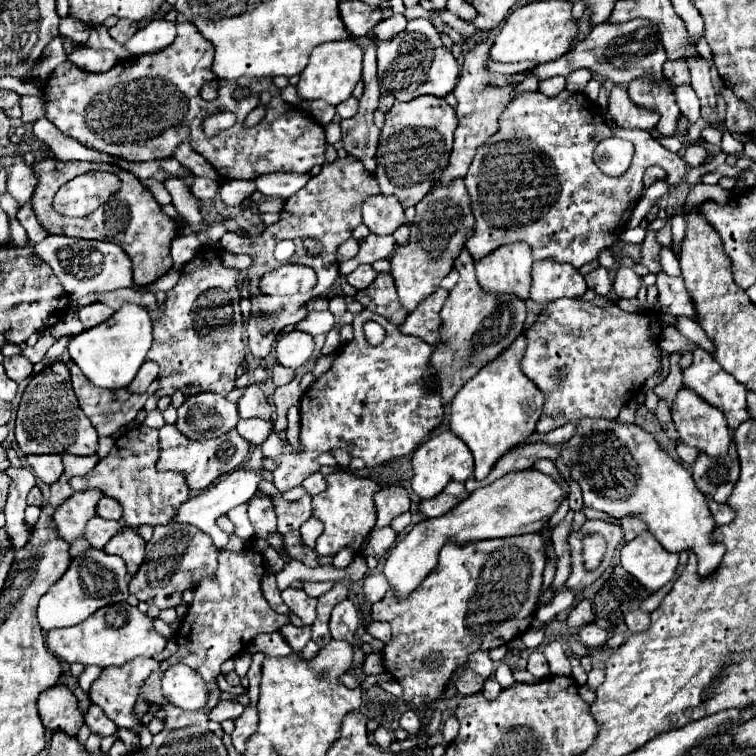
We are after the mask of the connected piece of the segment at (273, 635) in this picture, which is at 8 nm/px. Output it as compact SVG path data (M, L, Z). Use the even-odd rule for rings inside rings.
M278 630L256 636L256 640L252 640L252 644L250 644L250 652L256 652L256 650L260 650L268 656L288 656L292 652L286 638Z

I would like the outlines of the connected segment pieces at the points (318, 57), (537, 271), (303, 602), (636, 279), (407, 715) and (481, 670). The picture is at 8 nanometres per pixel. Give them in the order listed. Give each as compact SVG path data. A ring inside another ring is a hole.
M354 38L324 42L312 50L310 62L300 74L300 82L296 84L296 88L304 100L320 98L332 106L338 106L340 102L352 96L352 90L360 80L360 74L362 74L362 48Z
M538 260L532 266L530 298L538 304L548 304L556 298L580 298L586 290L584 276L570 264Z
M286 588L282 592L282 600L304 624L312 624L312 620L316 620L316 598L310 598L304 590Z
M618 268L614 290L620 298L634 298L640 288L640 276L632 268Z
M408 710L408 712L404 712L402 718L400 718L400 728L406 730L408 734L418 734L418 732L422 730L422 720L420 720L420 716L418 716L416 712Z
M474 652L474 654L470 654L468 656L468 662L466 662L466 666L468 668L472 668L474 672L478 672L484 680L488 680L490 676L492 676L492 672L494 672L494 666L492 666L492 660L488 658L488 654L486 652Z

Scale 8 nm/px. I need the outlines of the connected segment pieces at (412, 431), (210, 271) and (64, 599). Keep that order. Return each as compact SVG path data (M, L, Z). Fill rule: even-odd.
M366 308L356 314L354 340L340 346L330 370L324 372L300 400L302 444L306 446L306 454L292 454L284 462L284 468L274 470L274 486L280 492L300 486L306 476L320 468L314 458L330 448L342 448L350 456L362 458L368 468L412 452L444 416L440 396L430 388L436 376L429 368L433 348L420 338L402 334L399 326L380 314ZM366 320L376 320L386 330L380 346L366 342L362 332Z
M212 246L202 248L180 272L178 284L172 288L172 292L166 294L164 310L155 300L152 292L139 293L132 288L124 290L114 290L114 292L104 292L98 294L100 300L110 306L112 310L118 310L124 302L146 306L152 313L154 322L154 344L148 352L148 360L156 362L160 366L160 394L170 396L174 390L182 390L186 396L208 390L208 392L218 392L226 396L234 388L236 380L236 368L244 362L244 342L242 342L242 324L238 318L224 320L222 324L232 324L224 336L220 332L212 332L212 336L200 336L198 324L202 322L200 318L194 318L194 314L204 316L202 310L192 310L192 302L196 296L200 296L208 288L224 288L224 290L238 290L238 270L228 268L222 264L220 252Z
M90 548L86 550L86 554L72 558L64 576L40 598L38 622L46 632L52 628L74 626L102 606L124 602L128 598L128 582L130 576L124 560L112 554L104 554L98 548Z

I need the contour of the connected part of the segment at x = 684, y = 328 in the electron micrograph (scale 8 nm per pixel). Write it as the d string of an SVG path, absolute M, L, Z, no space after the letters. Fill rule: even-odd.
M682 316L682 318L676 318L676 328L678 328L678 332L686 338L686 340L690 340L690 342L694 342L694 344L698 344L700 348L704 348L706 352L714 352L714 346L712 346L712 342L708 340L708 336L706 336L706 332L696 324L696 320L692 320L692 318L686 318L686 316Z

